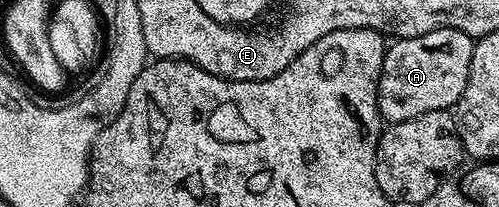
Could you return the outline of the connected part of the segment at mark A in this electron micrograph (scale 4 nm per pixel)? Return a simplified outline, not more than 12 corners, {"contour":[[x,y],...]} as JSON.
{"contour":[[452,29],[386,46],[379,115],[458,106],[475,41]]}

